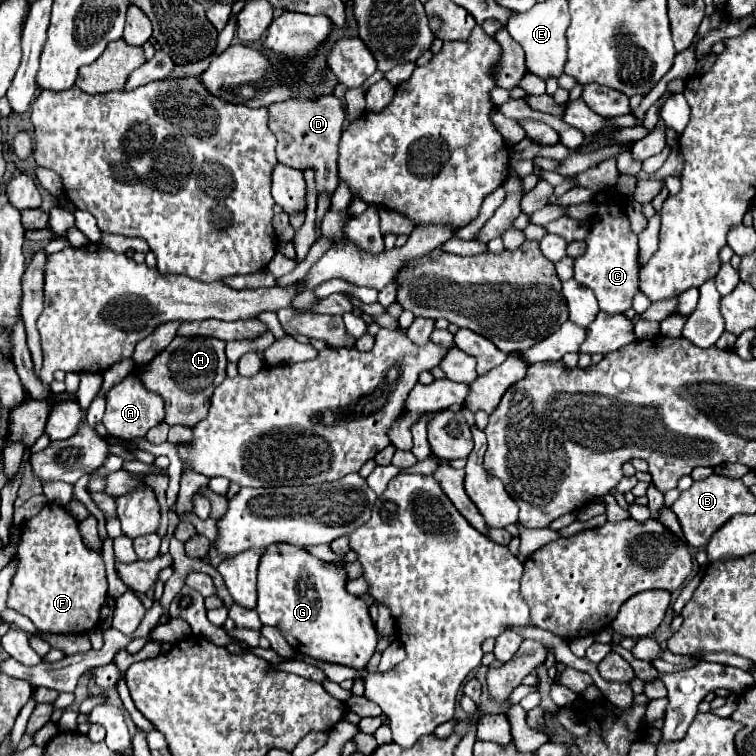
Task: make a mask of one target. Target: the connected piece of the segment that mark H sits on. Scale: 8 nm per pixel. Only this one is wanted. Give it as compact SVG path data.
M176 337L164 351L134 373L148 391L164 399L164 423L170 427L194 427L206 417L210 397L226 377L224 345L224 341L212 337Z

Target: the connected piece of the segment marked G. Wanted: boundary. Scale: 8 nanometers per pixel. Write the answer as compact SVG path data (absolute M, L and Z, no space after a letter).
M274 543L264 549L258 567L258 605L256 605L258 617L264 625L278 627L284 639L290 643L290 647L296 649L298 653L348 667L366 667L376 651L378 631L368 615L368 605L356 595L348 593L346 583L348 575L342 565L320 561L298 545Z

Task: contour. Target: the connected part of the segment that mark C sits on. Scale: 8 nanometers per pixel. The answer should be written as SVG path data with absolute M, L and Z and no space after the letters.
M602 191L596 195L598 213L592 219L590 235L586 237L586 253L574 261L574 279L592 289L598 305L608 315L626 313L632 307L632 297L638 291L638 237L632 233L628 217L624 215L626 199L616 191Z

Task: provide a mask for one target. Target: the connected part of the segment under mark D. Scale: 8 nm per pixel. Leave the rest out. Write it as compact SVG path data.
M326 95L318 101L300 99L300 107L282 107L280 103L274 103L268 107L270 111L270 129L278 139L278 161L284 165L304 171L306 167L312 167L316 171L316 195L328 193L332 195L338 187L338 167L336 167L336 141L342 133L342 121L344 121L344 107L338 97Z

